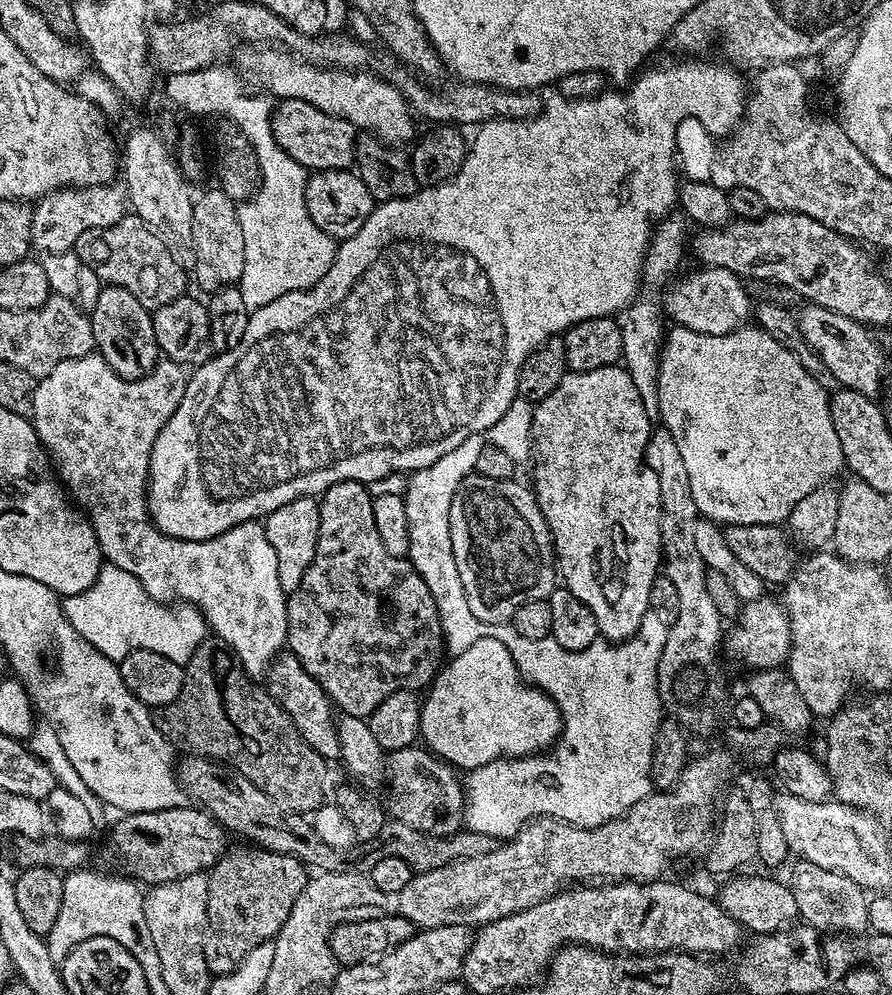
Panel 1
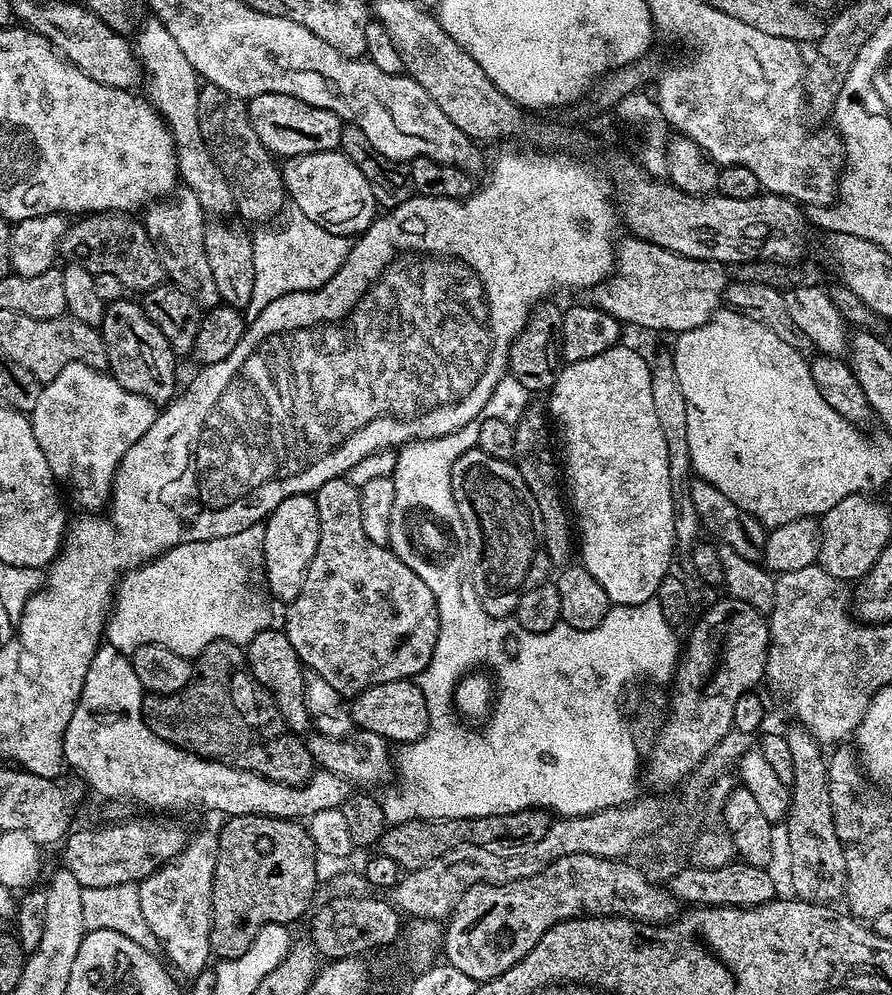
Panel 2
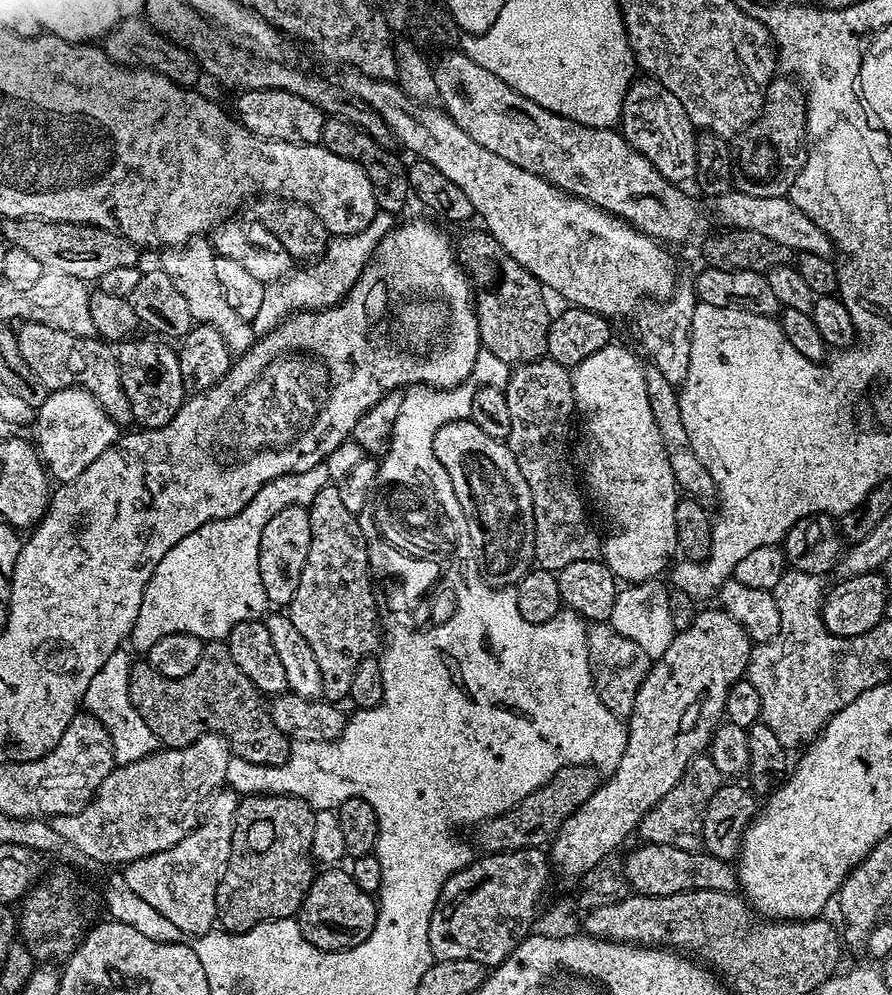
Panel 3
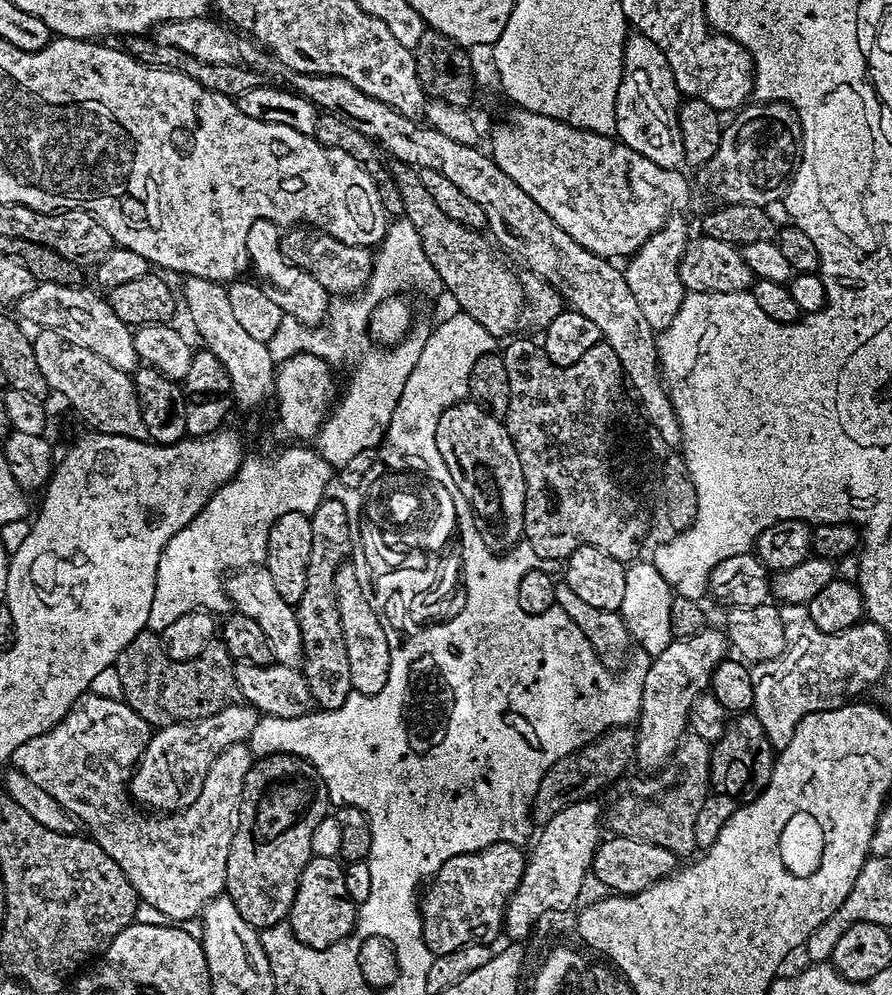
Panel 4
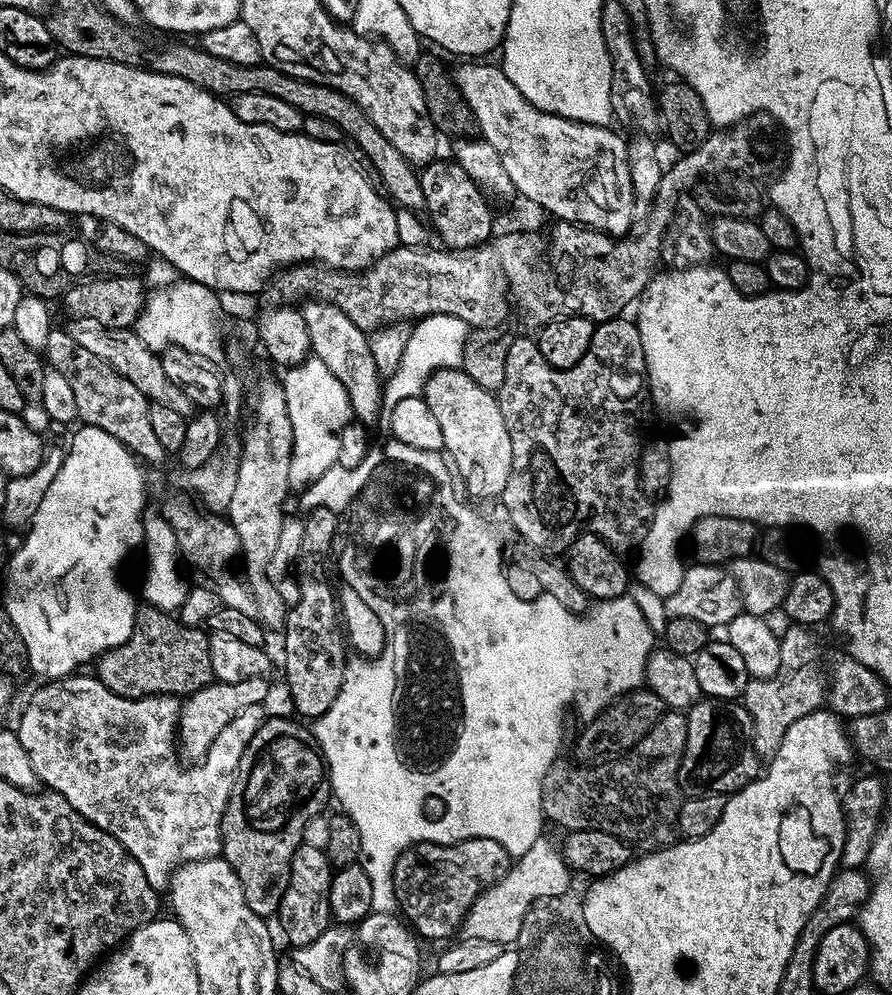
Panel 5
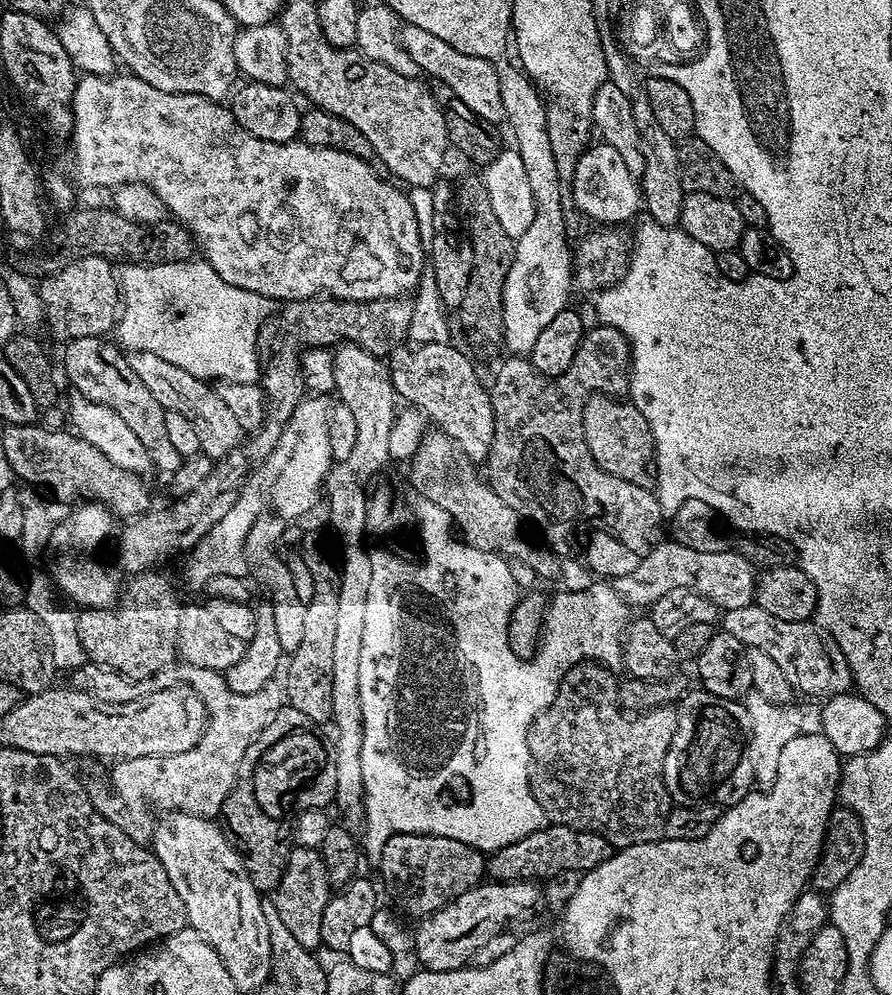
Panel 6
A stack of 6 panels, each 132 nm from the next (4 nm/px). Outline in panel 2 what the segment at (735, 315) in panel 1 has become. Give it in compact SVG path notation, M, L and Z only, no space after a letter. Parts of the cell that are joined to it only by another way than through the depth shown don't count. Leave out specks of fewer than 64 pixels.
M627 238L619 241L616 248L616 263L612 275L603 284L591 289L590 300L596 307L606 310L606 314L619 320L621 325L633 324L636 328L649 328L652 332L689 332L702 326L721 307L724 287L730 282L725 265L716 260L695 260L674 254L649 240Z

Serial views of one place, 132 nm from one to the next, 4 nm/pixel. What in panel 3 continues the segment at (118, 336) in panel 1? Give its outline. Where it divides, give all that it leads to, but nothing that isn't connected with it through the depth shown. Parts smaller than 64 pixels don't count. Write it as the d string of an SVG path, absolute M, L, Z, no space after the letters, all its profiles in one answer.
M137 334L115 349L122 374L122 390L126 390L126 398L130 398L133 421L141 429L166 426L176 417L186 399L177 349L173 345L171 348L167 339L147 335Z

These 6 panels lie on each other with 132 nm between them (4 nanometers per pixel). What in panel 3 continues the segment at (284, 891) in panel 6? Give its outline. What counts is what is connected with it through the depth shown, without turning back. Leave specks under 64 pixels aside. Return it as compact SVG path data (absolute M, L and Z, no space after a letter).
M328 866L317 871L300 904L300 933L317 952L344 952L366 942L366 938L370 938L370 930L374 930L378 904L373 893L358 890L358 882L354 882L351 871L344 869L343 872L342 869Z

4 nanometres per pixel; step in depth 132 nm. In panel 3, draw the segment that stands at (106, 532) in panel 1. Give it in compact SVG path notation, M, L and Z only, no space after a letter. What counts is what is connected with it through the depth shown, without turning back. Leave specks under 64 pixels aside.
M57 388L49 391L46 402L36 409L34 429L36 428L35 447L40 453L40 458L44 462L44 467L53 481L60 484L68 484L102 450L106 450L118 438L118 426L98 406L95 398L87 392L85 388Z

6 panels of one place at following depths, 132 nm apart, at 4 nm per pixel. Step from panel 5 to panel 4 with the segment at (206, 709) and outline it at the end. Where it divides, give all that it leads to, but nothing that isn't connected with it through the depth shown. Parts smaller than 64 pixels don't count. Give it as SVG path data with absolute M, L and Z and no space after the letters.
M233 702L218 710L218 714L210 714L210 718L155 729L146 750L132 769L130 795L133 801L145 809L153 808L156 814L180 812L190 806L190 802L198 798L214 758L218 758L222 750L248 741L260 717L261 713L252 705Z

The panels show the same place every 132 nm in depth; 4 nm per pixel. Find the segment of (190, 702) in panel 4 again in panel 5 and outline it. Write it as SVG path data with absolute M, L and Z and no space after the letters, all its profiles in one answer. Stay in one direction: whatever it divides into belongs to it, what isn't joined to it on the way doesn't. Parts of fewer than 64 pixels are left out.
M144 606L136 613L134 630L127 642L111 648L99 657L94 672L111 692L122 698L187 698L207 684L213 683L208 637L207 631L181 624L175 615L162 612L159 608Z

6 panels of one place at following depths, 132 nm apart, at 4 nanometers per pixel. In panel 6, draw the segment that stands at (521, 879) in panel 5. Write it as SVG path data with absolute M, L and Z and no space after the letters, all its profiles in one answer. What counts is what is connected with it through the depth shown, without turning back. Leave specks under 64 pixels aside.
M527 880L481 882L466 890L466 894L458 894L458 898L454 898L437 912L423 917L417 923L420 925L416 928L416 934L414 930L411 937L419 967L429 972L449 972L465 967L478 946L490 942L494 934L505 931L523 912L530 911L542 900L542 892L540 896L536 888L539 887Z

